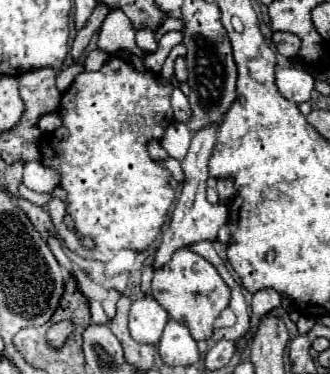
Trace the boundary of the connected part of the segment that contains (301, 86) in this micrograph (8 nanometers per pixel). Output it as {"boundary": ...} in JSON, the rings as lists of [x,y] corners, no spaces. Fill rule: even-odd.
{"boundary":[[[286,67],[276,71],[276,85],[286,99],[294,103],[304,103],[310,101],[310,93],[314,89],[314,77],[308,71]]]}

